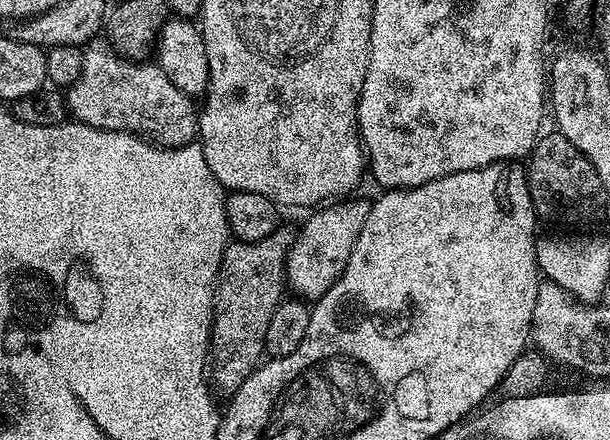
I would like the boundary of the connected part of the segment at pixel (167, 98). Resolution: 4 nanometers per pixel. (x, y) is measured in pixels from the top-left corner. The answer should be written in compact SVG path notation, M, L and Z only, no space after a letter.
M102 39L85 46L82 59L80 79L64 93L69 116L79 125L141 135L164 149L189 145L198 137L195 102L178 90L158 64L121 57Z

